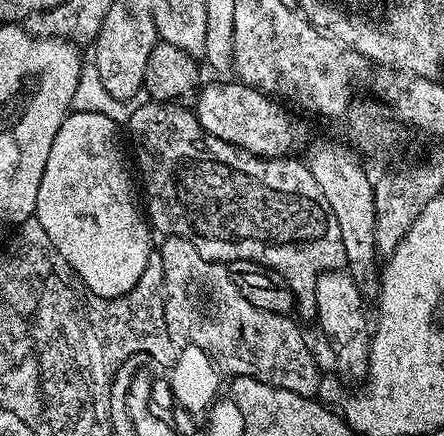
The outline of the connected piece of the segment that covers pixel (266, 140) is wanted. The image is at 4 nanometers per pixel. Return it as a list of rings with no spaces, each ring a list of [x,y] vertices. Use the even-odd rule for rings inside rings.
[[[241,82],[233,83],[210,84],[197,93],[198,101],[192,104],[192,111],[205,132],[251,152],[253,156],[290,158],[298,154],[302,147],[302,151],[307,147],[306,126],[302,121],[285,112],[262,89]]]

